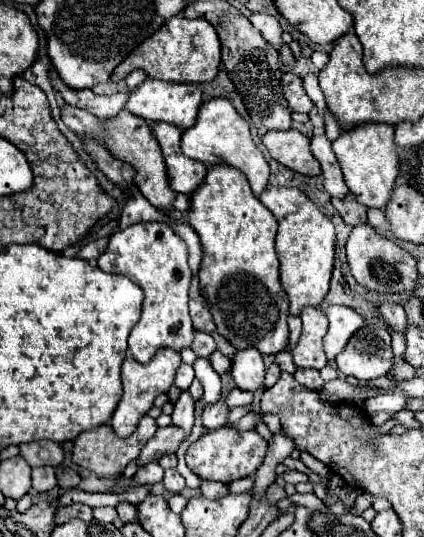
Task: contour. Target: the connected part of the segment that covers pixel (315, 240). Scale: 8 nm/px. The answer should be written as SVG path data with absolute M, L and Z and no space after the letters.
M268 187L260 201L278 219L276 253L280 259L280 283L290 301L290 315L300 315L304 307L318 307L330 287L334 263L334 225L332 221L296 187Z

